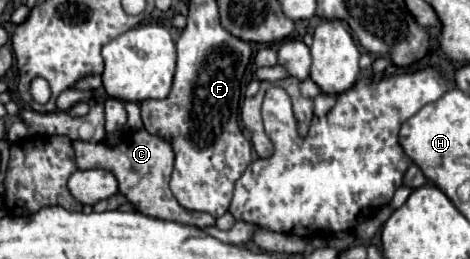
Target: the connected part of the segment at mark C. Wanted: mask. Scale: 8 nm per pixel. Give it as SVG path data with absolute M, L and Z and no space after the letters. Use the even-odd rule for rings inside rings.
M140 129L136 133L126 135L118 145L108 145L104 141L92 143L92 141L74 141L76 151L76 163L78 169L108 169L116 175L120 193L134 203L134 207L156 219L170 219L174 223L194 223L194 227L210 227L214 225L214 217L200 211L188 211L184 209L176 197L170 191L170 175L174 167L174 151L166 139L160 135L152 135L146 129Z

